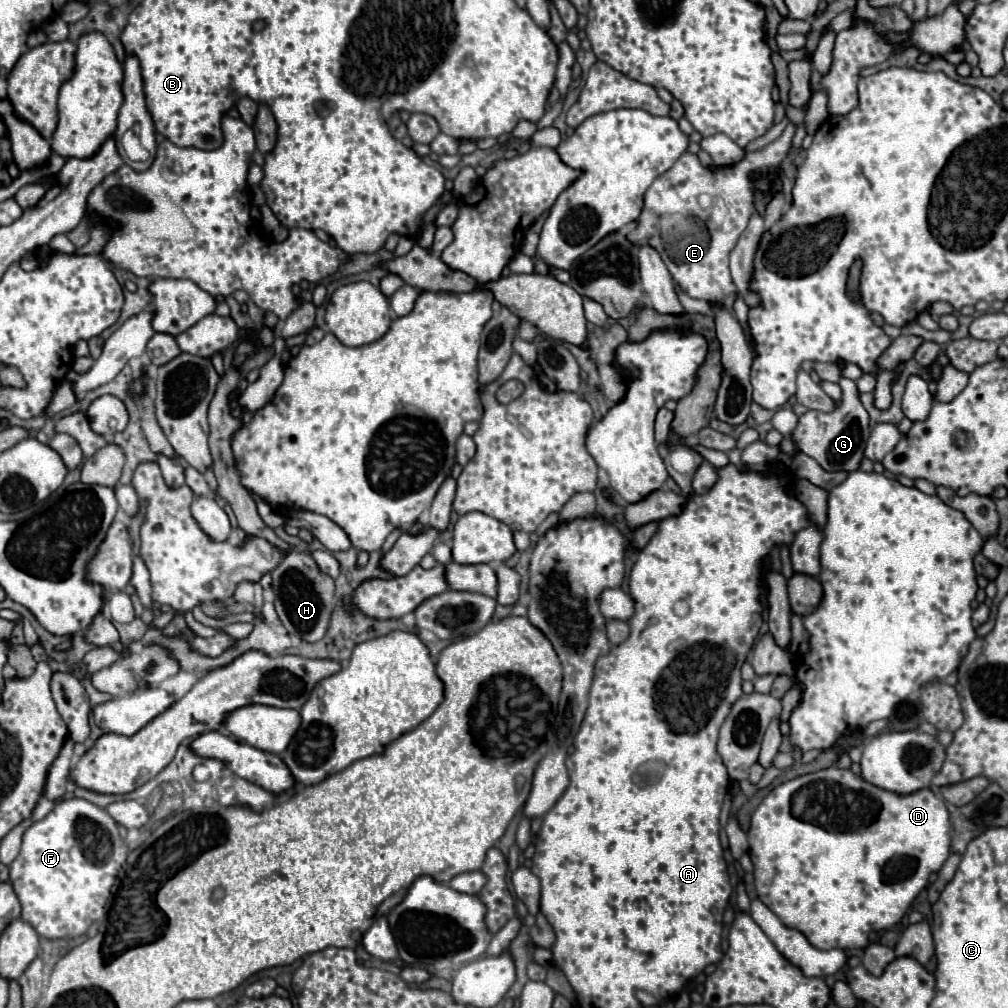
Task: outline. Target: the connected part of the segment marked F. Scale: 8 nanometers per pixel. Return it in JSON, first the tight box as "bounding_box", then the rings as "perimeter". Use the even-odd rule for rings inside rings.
{"bounding_box":[10,797,128,939],"perimeter":[[[78,797],[58,801],[56,807],[42,821],[36,821],[26,829],[22,849],[10,865],[10,881],[22,903],[22,921],[30,923],[38,931],[38,935],[48,939],[84,935],[88,927],[94,921],[102,919],[106,913],[104,907],[110,897],[110,889],[128,855],[124,839],[126,827],[118,825],[106,813],[106,809]]]}

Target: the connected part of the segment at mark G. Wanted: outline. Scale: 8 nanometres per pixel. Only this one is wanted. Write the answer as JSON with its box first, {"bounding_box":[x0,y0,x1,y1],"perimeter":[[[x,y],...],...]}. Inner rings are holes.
{"bounding_box":[792,379,870,471],"perimeter":[[[840,379],[838,385],[842,387],[842,401],[840,405],[832,411],[832,413],[820,413],[820,411],[806,411],[796,429],[792,431],[792,443],[796,447],[798,453],[804,453],[808,457],[812,457],[814,461],[818,461],[818,465],[822,465],[822,469],[826,471],[858,471],[858,465],[864,459],[864,447],[870,435],[868,429],[868,413],[860,403],[860,393],[856,389],[856,383],[850,379]]]}

